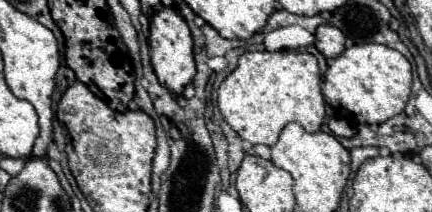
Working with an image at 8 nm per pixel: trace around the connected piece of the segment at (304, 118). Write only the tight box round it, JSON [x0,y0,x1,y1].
[217,51,325,145]

